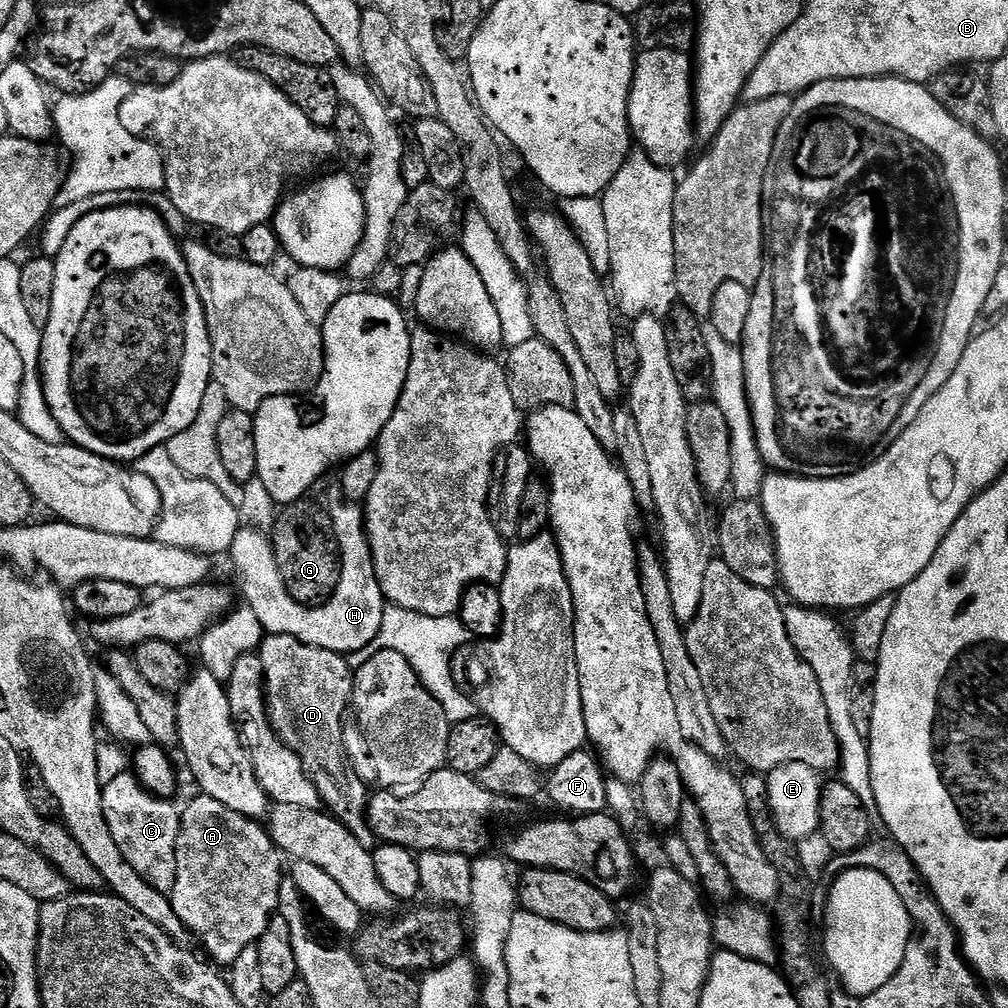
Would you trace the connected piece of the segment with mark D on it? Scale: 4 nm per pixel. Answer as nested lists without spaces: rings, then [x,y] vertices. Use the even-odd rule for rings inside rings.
[[[265,635],[258,654],[264,667],[264,695],[268,706],[268,721],[273,730],[280,741],[298,754],[302,766],[308,771],[308,777],[318,790],[323,807],[344,824],[360,844],[371,845],[374,837],[368,827],[370,791],[364,785],[363,778],[356,773],[356,768],[348,757],[348,744],[344,741],[344,711],[349,711],[352,702],[354,669],[341,653],[322,650],[289,636]]]

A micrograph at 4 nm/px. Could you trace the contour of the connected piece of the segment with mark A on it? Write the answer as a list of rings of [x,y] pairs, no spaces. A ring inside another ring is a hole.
[[[203,794],[183,805],[180,814],[180,829],[176,843],[178,874],[170,893],[174,914],[187,926],[193,937],[212,955],[216,966],[231,966],[242,950],[255,945],[268,929],[268,921],[280,907],[280,860],[282,853],[267,831],[260,829],[255,820],[246,818],[230,806],[222,806],[214,798]]]

